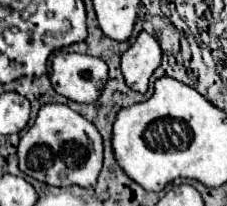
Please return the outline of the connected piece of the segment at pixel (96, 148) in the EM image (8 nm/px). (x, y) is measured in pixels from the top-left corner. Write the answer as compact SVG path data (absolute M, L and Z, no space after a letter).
M53 103L43 105L39 109L33 127L21 137L17 153L19 153L19 169L33 179L39 179L47 185L55 183L55 187L69 187L69 185L91 187L101 171L103 139L97 127L89 123L85 117L75 113L67 105Z

